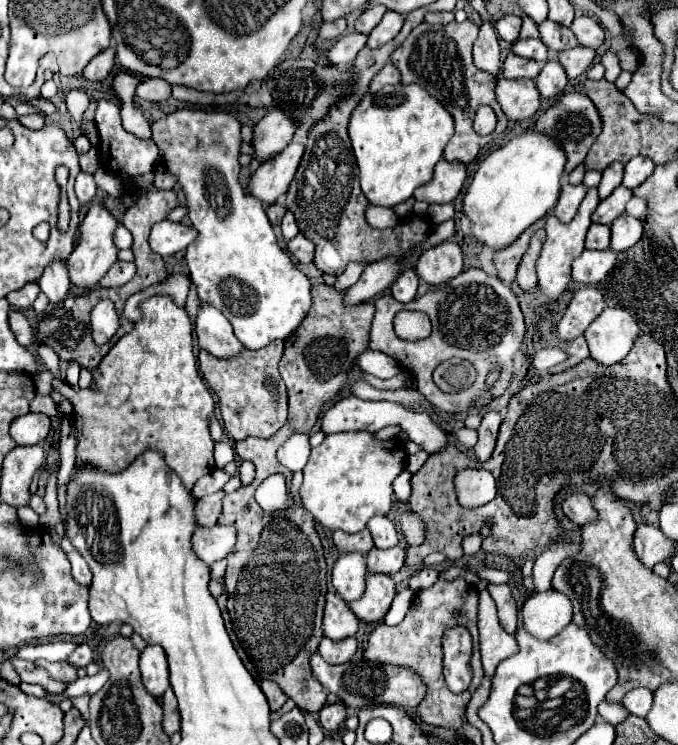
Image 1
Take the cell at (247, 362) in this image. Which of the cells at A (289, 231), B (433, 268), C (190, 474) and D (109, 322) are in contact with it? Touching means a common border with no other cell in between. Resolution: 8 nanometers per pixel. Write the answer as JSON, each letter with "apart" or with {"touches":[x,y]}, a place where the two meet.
{"A":"apart","B":"apart","C":{"touches":[203,378]},"D":"apart"}

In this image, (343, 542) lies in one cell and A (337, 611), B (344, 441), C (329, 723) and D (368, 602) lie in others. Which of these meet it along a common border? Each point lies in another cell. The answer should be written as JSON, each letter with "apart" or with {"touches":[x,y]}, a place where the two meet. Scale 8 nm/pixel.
{"A":"apart","B":{"touches":[348,533]},"C":"apart","D":"apart"}

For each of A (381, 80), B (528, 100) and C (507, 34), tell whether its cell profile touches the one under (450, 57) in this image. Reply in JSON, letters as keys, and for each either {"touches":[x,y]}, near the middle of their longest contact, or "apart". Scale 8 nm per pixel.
{"A":{"touches":[396,69]},"B":{"touches":[498,101]},"C":"apart"}

